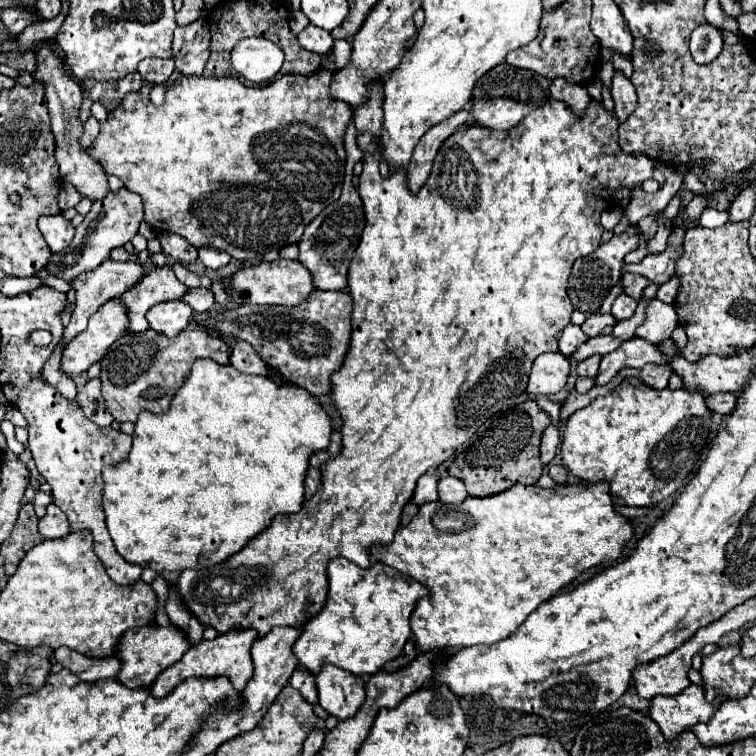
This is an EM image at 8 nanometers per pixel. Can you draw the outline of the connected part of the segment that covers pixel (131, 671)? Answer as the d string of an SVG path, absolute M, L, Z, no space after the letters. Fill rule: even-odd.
M169 624L169 626L145 626L145 628L133 628L129 632L123 634L119 648L117 648L117 656L123 662L123 668L117 676L117 680L121 680L125 686L129 688L137 688L137 686L151 686L155 682L155 678L169 668L171 664L175 664L177 660L181 660L181 656L191 648L191 642L187 640L187 634L183 630L179 630L177 626Z

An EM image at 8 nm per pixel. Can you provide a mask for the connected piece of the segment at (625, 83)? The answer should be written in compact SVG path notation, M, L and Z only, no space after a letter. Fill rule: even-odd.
M619 70L611 80L611 94L615 102L615 116L619 118L619 122L623 122L637 108L637 96L631 80L625 78Z

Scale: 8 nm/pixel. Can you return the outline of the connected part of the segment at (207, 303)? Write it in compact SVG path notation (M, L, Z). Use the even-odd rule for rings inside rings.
M189 288L189 292L181 298L195 312L207 312L215 304L215 294L211 288Z

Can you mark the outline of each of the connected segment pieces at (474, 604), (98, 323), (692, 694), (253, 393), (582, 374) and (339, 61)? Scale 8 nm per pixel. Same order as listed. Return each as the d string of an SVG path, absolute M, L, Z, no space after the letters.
M515 484L507 492L487 498L467 496L461 504L429 502L419 508L413 520L399 528L395 540L385 546L373 546L375 560L409 574L429 588L429 608L417 602L411 614L411 630L421 652L453 650L473 644L495 644L517 632L517 628L545 600L573 582L585 570L599 564L613 564L633 538L629 518L615 512L609 484L565 484L557 488L539 488Z
M113 298L105 302L91 318L85 332L75 336L63 350L61 368L67 374L87 372L91 364L99 362L109 346L125 334L129 328L129 316L121 308L121 300Z
M689 684L689 686L685 688L685 692L681 692L681 696L655 696L655 698L649 702L649 718L659 724L665 740L675 740L677 734L681 734L683 730L691 728L693 724L711 720L713 712L717 712L719 704L721 704L721 700L707 702L703 688L701 688L701 686L695 686L695 684Z
M199 358L185 384L177 390L175 398L171 400L169 412L165 414L151 414L151 412L141 412L139 420L135 422L135 432L133 432L133 446L131 452L127 456L127 460L123 460L117 466L105 468L103 470L103 480L105 480L105 490L103 490L103 510L107 516L107 528L111 532L111 538L115 542L117 552L133 564L139 564L143 568L151 568L155 572L163 572L163 570L201 570L201 568L209 568L213 564L219 564L223 560L227 560L229 556L237 554L249 540L253 540L257 534L261 534L275 516L279 514L293 514L299 512L303 506L303 482L307 476L307 468L309 468L309 458L319 452L325 450L325 446L329 446L331 442L331 418L325 412L325 408L319 404L319 400L309 394L303 388L297 388L293 384L285 384L279 386L275 384L271 378L267 376L255 376L255 374L243 374L237 372L231 364L223 366L217 364L213 360L205 360Z
M589 356L587 360L583 360L583 362L579 362L577 364L577 376L579 378L595 378L597 376L597 368L599 368L599 360L601 360L601 356Z
M336 40L332 51L335 59L336 69L341 69L349 62L352 47L351 44L346 40Z

